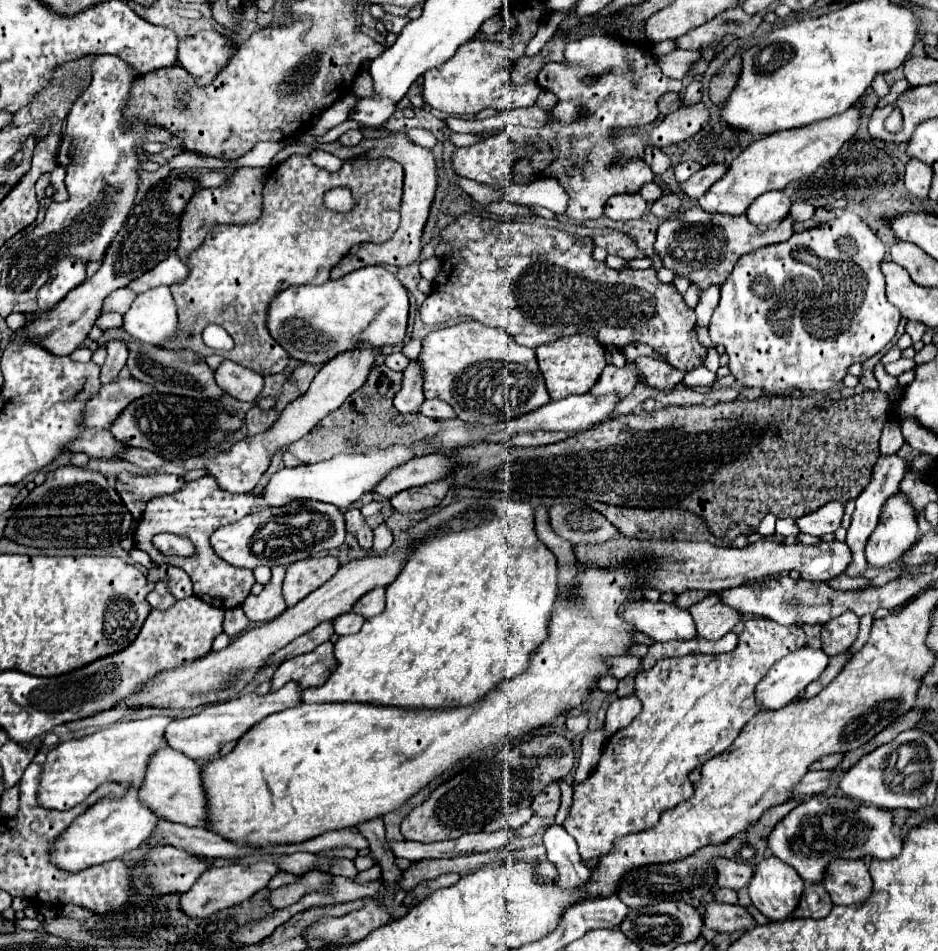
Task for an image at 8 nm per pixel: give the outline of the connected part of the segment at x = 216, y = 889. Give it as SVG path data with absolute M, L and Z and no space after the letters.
M256 862L256 864L232 864L232 866L224 866L224 868L206 868L204 874L200 874L200 878L194 882L194 886L182 894L180 898L180 910L184 910L184 914L192 916L192 918L208 918L210 914L230 908L234 904L240 904L244 900L248 900L252 894L256 894L258 890L262 890L270 878L278 872L278 868L270 862Z

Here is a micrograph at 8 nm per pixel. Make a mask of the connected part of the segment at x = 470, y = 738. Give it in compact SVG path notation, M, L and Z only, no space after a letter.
M578 566L578 590L580 594L574 596L574 600L556 600L556 608L550 620L550 634L548 640L532 654L530 660L530 668L528 672L504 682L498 690L490 692L484 700L466 706L466 708L452 708L452 710L404 710L404 708L386 708L386 706L372 706L372 704L300 704L296 708L286 708L284 712L272 714L264 720L260 720L260 724L254 724L234 746L232 752L228 752L226 756L218 756L212 758L210 762L206 762L202 766L202 776L204 776L204 792L208 792L208 830L216 832L218 836L238 844L238 846L248 846L248 848L270 848L270 846L284 846L284 844L298 844L298 842L306 842L310 838L316 838L324 832L330 830L342 830L342 828L354 828L358 824L362 824L364 820L374 820L380 818L396 808L400 808L410 796L414 796L420 788L424 788L430 780L434 780L438 774L446 772L450 766L454 766L458 760L480 752L488 746L502 746L506 742L512 740L520 740L522 736L534 732L540 726L550 724L552 720L556 720L560 714L566 714L566 710L580 706L588 694L590 688L596 686L596 678L602 674L608 674L606 664L602 662L606 656L626 656L628 654L628 646L634 644L632 640L632 632L634 628L622 618L618 618L618 606L624 600L636 600L636 594L626 594L626 588L632 588L634 584L638 584L636 576L636 566L616 566L616 568L590 568L590 566Z

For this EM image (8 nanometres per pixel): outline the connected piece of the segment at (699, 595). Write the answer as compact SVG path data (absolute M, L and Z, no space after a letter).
M682 592L682 594L678 594L676 596L676 606L678 608L690 608L692 604L696 604L696 602L700 602L702 598L706 598L708 594L706 592Z

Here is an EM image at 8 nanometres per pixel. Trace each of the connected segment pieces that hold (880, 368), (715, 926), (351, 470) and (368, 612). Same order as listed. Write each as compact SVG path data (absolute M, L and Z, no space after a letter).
M878 363L874 370L873 370L873 375L877 379L879 383L879 388L878 390L888 393L891 391L894 387L898 385L898 380L897 378L890 376L886 371L884 366L881 363Z
M716 900L708 902L704 906L704 926L716 932L726 932L726 934L734 934L734 932L746 932L748 928L752 928L756 922L754 918L746 912L746 908L738 906L738 904L720 904Z
M414 444L410 446L394 446L388 450L370 450L368 454L338 454L330 460L316 462L316 464L304 464L298 468L282 468L262 490L262 498L266 506L284 506L292 500L320 500L334 504L338 508L352 506L362 494L372 492L372 488L396 466L412 460Z
M376 588L356 602L354 612L358 612L364 618L372 618L380 614L384 608L386 608L386 588Z

